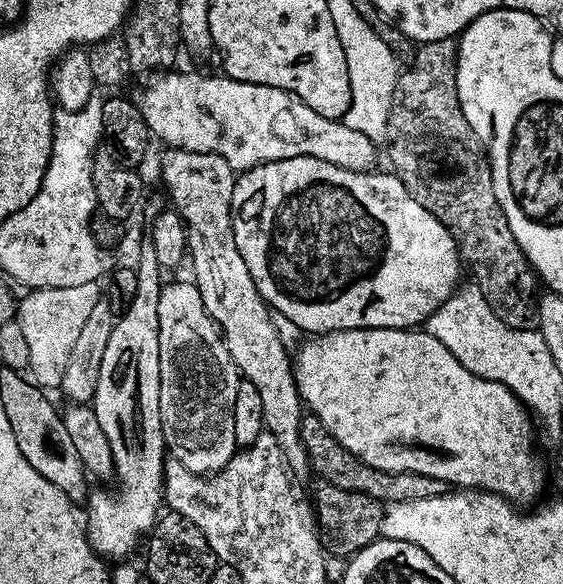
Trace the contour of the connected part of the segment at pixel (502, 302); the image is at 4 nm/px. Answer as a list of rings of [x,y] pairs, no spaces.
[[[455,38],[423,41],[414,50],[409,62],[411,65],[399,72],[396,91],[392,95],[392,111],[388,111],[384,142],[384,148],[390,152],[389,168],[404,183],[412,199],[416,199],[416,203],[420,203],[424,211],[444,223],[444,227],[453,235],[465,268],[474,276],[471,277],[473,284],[480,287],[484,299],[494,309],[494,314],[508,327],[528,329],[536,321],[536,309],[532,304],[536,274],[512,239],[512,231],[508,231],[508,223],[492,191],[492,175],[486,150],[472,131],[468,119],[464,119],[456,87],[457,62],[458,47]]]

